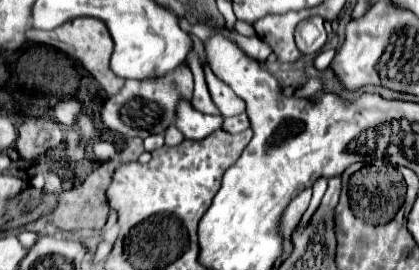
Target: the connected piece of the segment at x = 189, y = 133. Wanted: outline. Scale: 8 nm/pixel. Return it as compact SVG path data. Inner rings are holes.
M188 100L178 102L176 106L176 128L184 134L188 140L202 140L210 132L222 128L222 116L206 116L198 112Z

